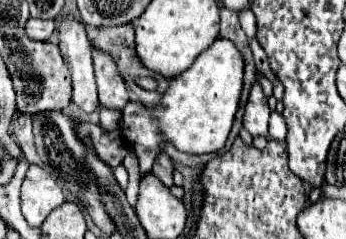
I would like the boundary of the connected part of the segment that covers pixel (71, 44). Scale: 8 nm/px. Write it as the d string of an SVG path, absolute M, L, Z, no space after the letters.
M73 17L61 19L59 33L59 49L73 79L73 103L85 113L93 113L101 103L95 87L91 41L87 39L85 27Z

